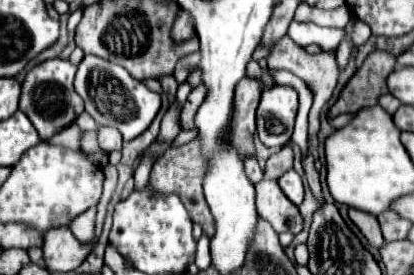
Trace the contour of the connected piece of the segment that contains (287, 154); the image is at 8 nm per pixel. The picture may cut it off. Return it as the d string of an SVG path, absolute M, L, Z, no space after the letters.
M285 145L279 153L275 153L275 155L271 155L267 159L265 177L279 179L279 175L285 173L289 167L293 167L293 147L291 145Z

